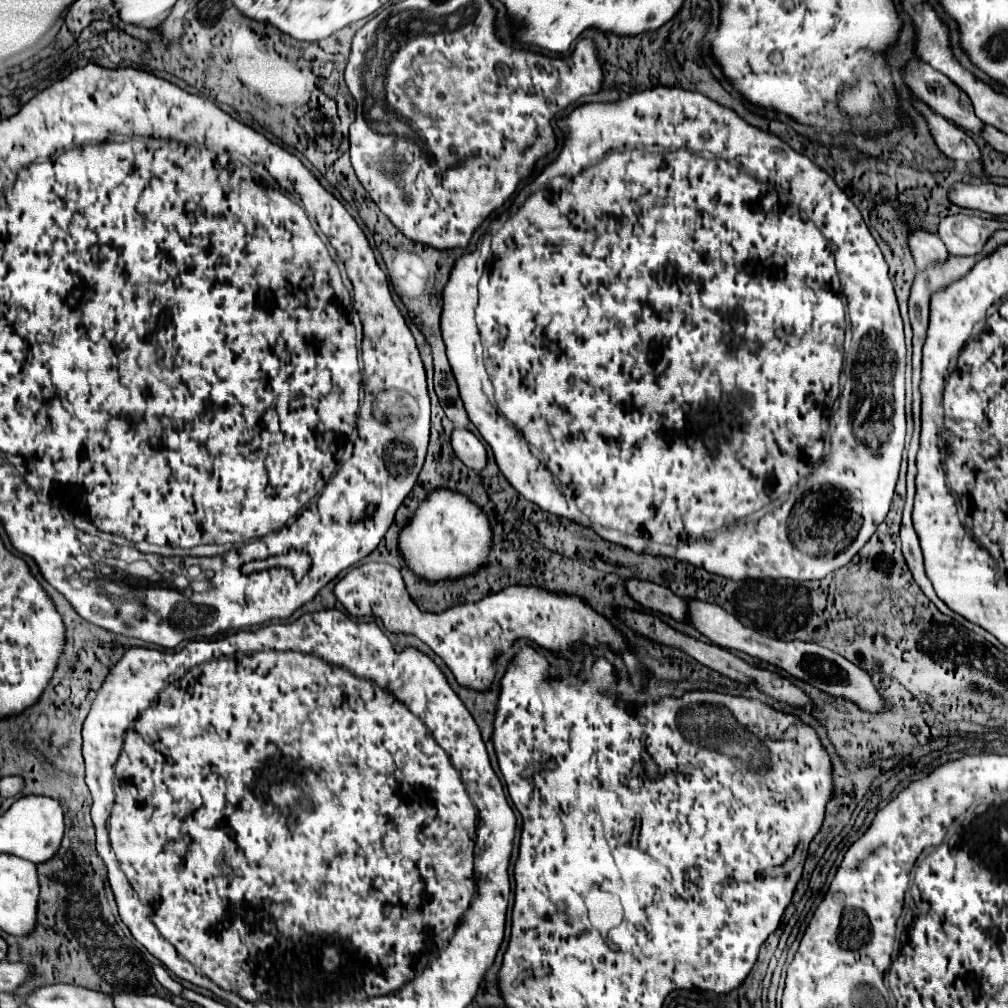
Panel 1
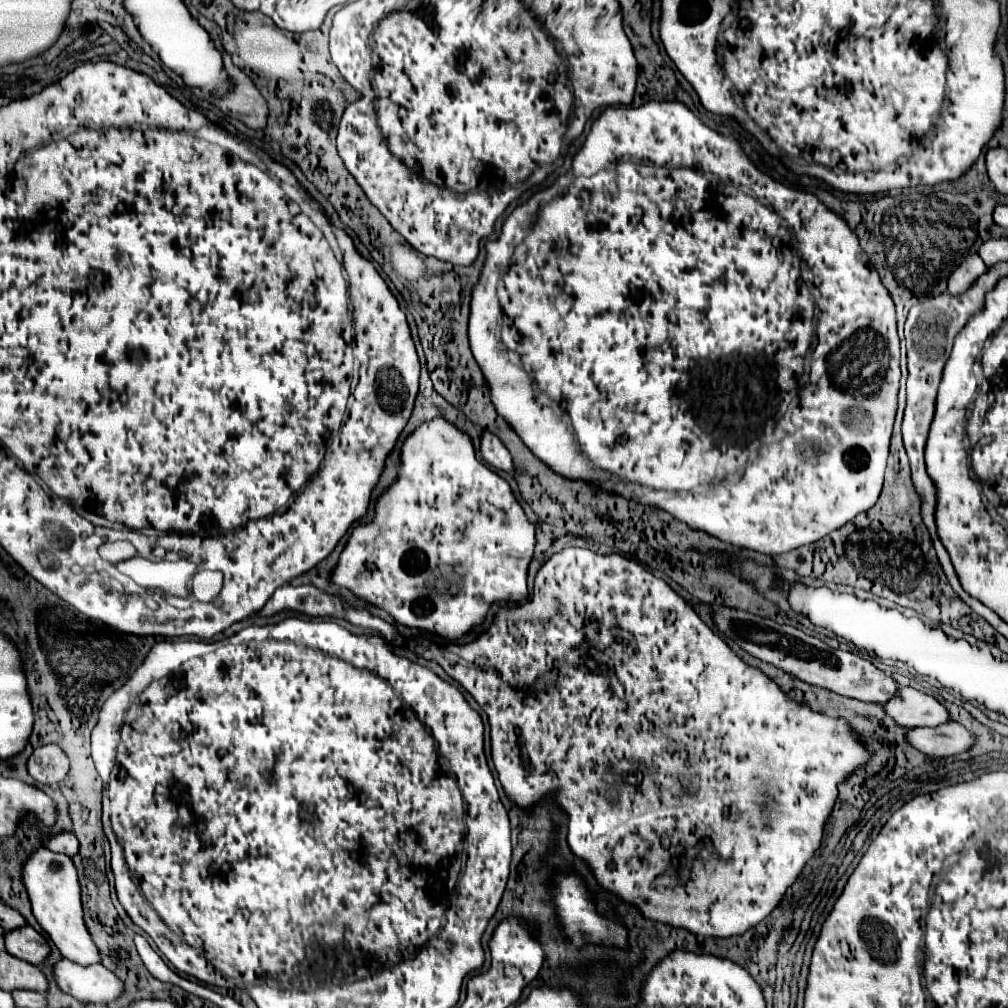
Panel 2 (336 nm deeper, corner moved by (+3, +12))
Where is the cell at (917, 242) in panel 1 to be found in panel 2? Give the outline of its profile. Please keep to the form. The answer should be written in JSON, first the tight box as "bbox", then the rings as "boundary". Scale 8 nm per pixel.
{"bbox":[948,256,988,296],"boundary":[[[966,256],[964,264],[960,264],[950,280],[948,280],[948,292],[952,296],[958,296],[962,292],[966,292],[982,274],[988,272],[988,266],[980,260],[980,256]]]}

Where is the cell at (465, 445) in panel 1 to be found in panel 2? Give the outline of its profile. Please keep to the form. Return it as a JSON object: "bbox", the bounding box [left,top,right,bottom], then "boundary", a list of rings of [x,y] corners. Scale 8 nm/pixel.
{"bbox":[482,432,514,472],"boundary":[[[482,432],[482,458],[498,468],[498,470],[504,470],[504,472],[514,472],[514,464],[512,464],[512,456],[510,452],[506,450],[506,446],[500,442],[498,436],[490,434],[490,432]]]}

